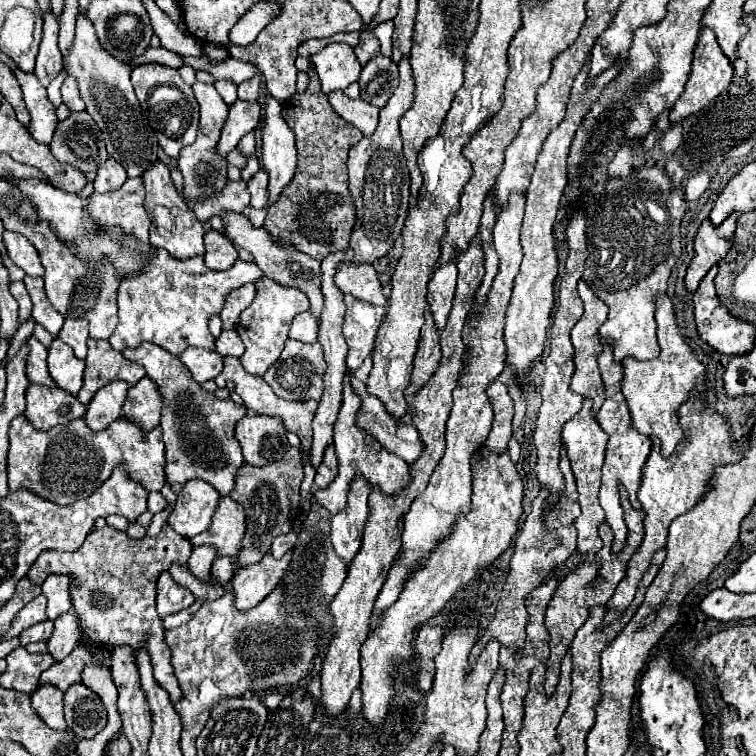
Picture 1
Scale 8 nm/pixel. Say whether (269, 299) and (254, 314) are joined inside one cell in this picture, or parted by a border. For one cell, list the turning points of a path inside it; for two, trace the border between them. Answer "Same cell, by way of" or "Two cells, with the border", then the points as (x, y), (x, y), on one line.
Same cell, by way of (257, 314)

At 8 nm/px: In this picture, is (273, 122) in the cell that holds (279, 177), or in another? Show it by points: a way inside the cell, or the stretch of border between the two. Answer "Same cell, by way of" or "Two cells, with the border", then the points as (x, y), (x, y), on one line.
Same cell, by way of (283, 148)

